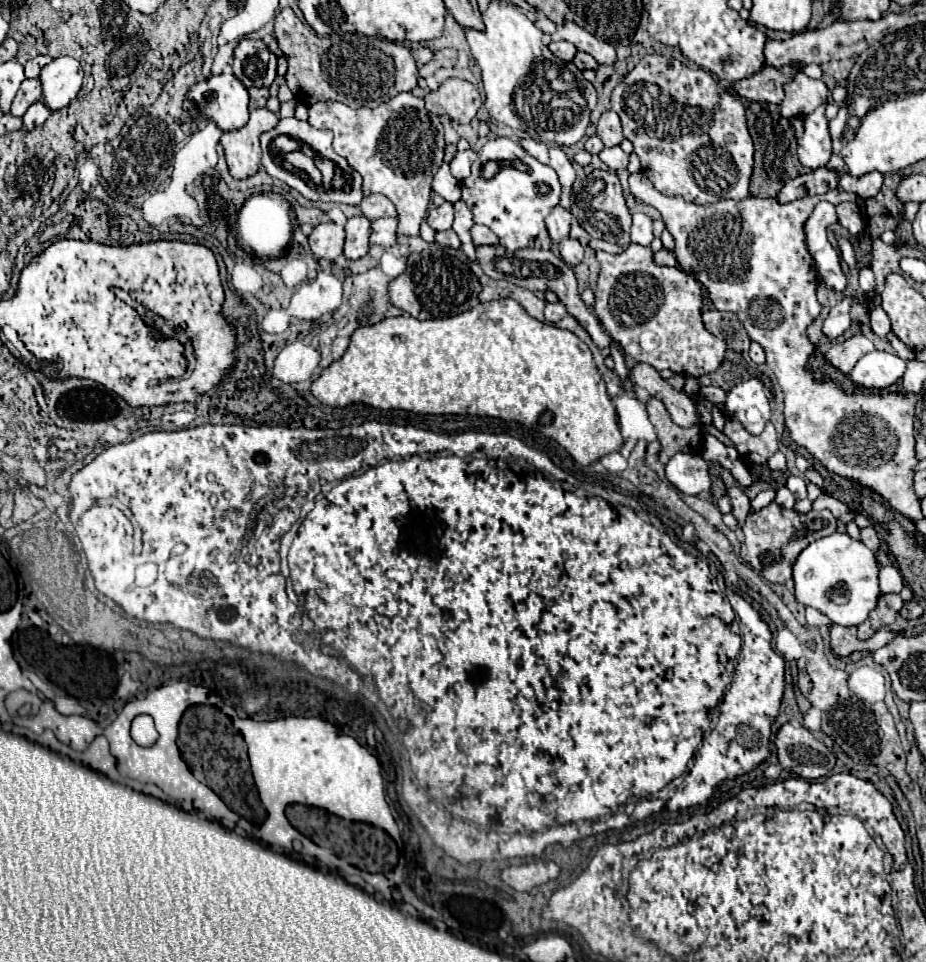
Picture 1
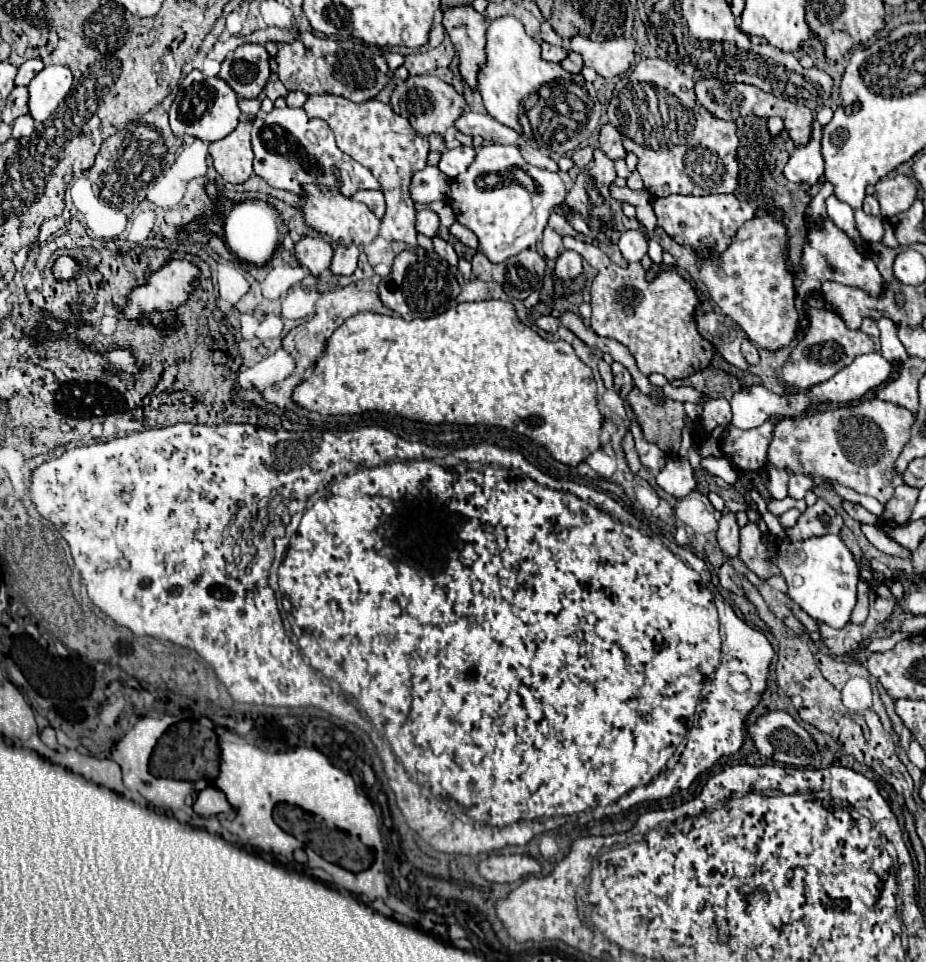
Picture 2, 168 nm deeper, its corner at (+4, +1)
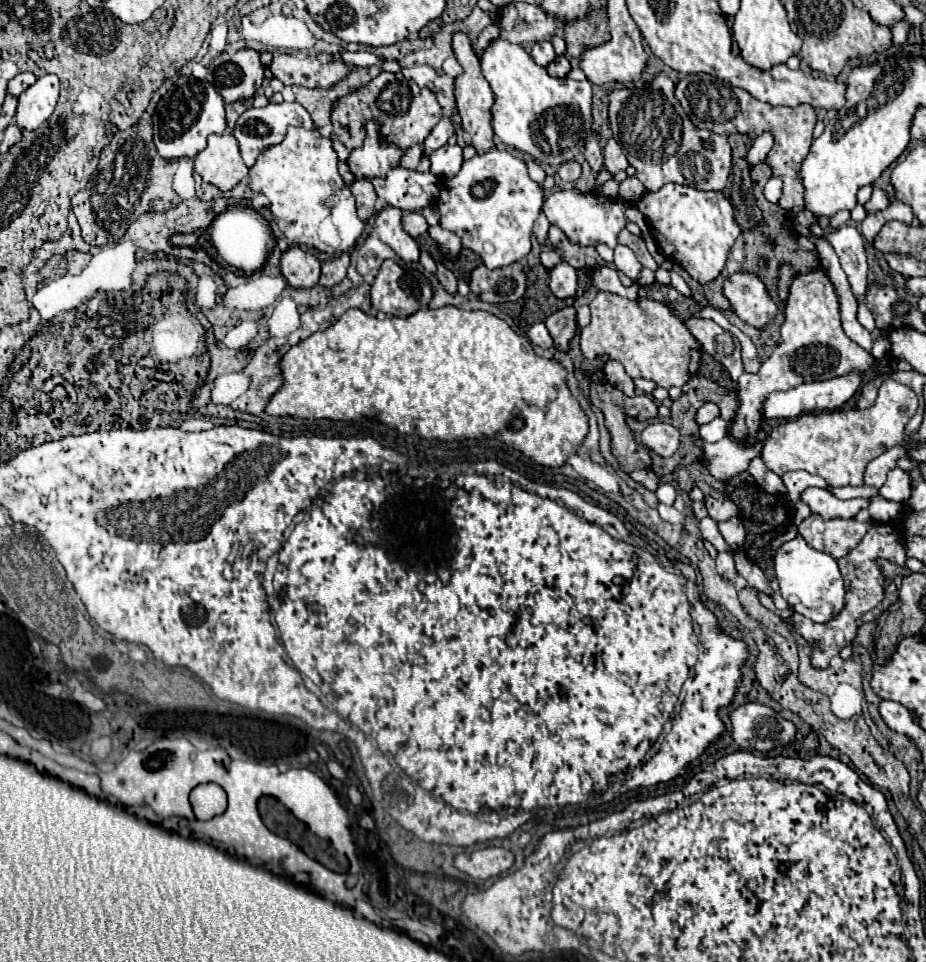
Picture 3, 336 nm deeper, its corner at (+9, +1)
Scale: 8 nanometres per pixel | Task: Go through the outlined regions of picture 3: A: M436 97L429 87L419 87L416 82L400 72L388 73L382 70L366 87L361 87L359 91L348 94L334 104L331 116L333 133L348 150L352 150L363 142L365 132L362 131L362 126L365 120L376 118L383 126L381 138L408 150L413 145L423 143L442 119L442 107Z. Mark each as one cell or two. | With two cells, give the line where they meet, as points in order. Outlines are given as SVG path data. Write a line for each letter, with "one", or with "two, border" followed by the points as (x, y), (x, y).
A: one

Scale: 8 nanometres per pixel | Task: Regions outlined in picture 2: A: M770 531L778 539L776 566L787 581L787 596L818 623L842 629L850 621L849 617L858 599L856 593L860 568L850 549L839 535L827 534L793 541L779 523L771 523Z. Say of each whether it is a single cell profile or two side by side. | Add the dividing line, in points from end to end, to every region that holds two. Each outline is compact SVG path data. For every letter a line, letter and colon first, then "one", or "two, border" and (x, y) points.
A: one

